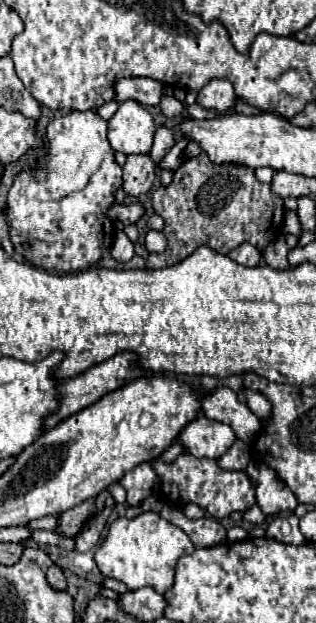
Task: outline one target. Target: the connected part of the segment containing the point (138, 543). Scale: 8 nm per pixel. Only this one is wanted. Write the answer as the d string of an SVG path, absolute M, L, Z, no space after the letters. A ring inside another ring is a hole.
M143 513L135 519L115 519L103 545L95 553L95 561L105 577L119 579L133 591L141 587L153 587L157 593L165 593L173 585L177 559L191 555L193 551L195 547L183 529L171 525L157 513Z

